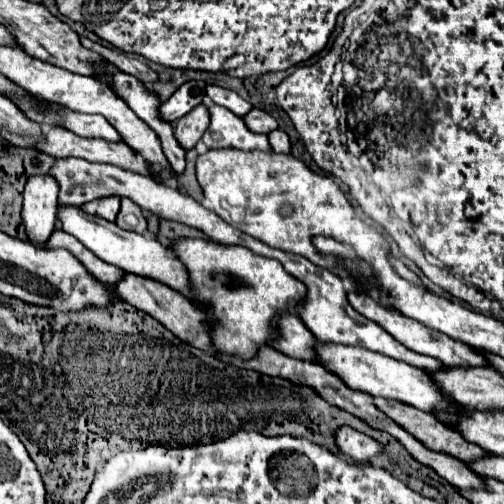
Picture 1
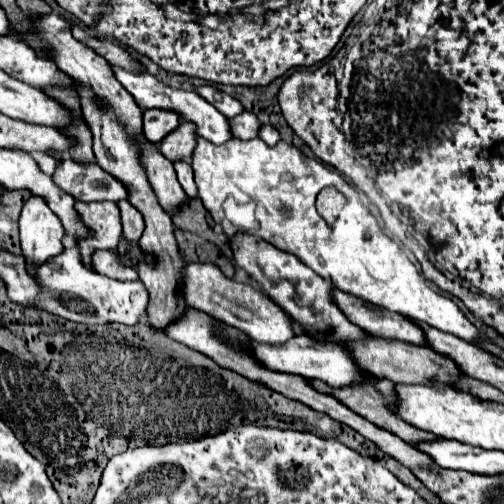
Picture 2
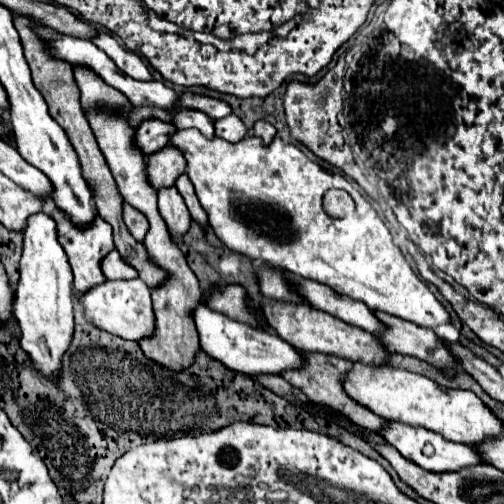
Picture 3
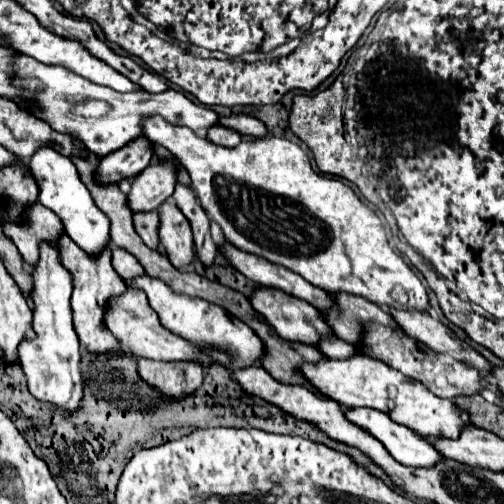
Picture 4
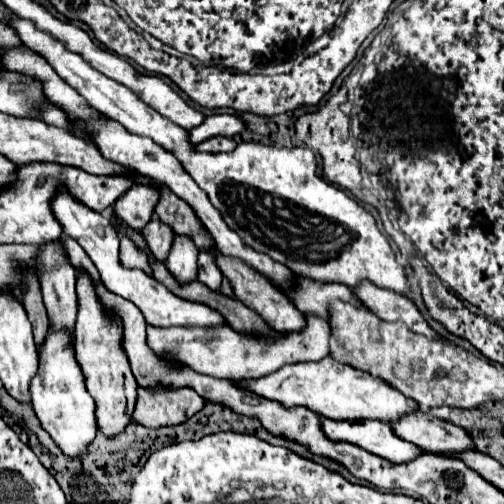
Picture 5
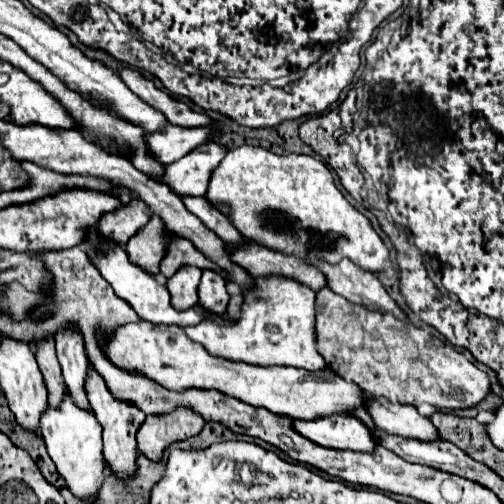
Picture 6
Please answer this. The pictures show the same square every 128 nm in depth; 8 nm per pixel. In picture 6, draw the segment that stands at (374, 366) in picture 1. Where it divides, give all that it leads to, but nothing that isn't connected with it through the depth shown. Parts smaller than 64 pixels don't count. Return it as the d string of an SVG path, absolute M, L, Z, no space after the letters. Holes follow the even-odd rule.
M92 228L88 232L88 238L84 240L84 246L86 246L86 252L88 252L88 258L92 260L92 264L100 270L100 274L108 280L108 284L114 288L114 292L126 300L140 318L144 318L146 322L150 324L176 324L176 326L192 326L192 324L198 324L202 320L202 316L190 308L190 310L184 310L184 312L178 312L176 308L172 308L170 304L170 294L166 290L166 286L158 284L150 274L146 274L144 270L140 270L136 264L128 262L128 256L122 248L118 248L116 244L108 244L104 250L98 250L98 242L100 242L100 236L96 232L96 228Z

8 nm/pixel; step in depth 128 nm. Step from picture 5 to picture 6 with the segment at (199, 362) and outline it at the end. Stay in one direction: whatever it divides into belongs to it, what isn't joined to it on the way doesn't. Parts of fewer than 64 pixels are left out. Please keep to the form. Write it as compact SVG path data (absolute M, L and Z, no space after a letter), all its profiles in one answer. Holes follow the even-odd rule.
M254 278L252 286L244 290L244 314L236 324L220 326L212 320L202 320L196 326L186 326L184 332L194 342L202 344L212 356L240 360L256 366L294 366L308 372L328 368L316 352L314 328L314 296L308 286L292 278Z

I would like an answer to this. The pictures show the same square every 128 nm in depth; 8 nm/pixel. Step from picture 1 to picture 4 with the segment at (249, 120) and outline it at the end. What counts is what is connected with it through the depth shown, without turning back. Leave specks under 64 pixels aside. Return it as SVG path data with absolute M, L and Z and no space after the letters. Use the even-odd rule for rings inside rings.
M212 126L212 128L208 128L206 138L212 140L212 144L220 144L220 146L226 146L226 148L238 146L240 140L242 140L238 132L230 130L230 128L224 128L224 126Z

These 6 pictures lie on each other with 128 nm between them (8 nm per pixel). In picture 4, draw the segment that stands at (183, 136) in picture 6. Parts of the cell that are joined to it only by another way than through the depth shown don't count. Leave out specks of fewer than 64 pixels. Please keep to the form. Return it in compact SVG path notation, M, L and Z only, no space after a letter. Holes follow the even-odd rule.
M238 114L238 116L222 116L218 120L220 126L226 126L226 128L232 128L234 132L240 132L242 136L264 136L266 134L266 126L252 118L252 116L244 116L244 114Z

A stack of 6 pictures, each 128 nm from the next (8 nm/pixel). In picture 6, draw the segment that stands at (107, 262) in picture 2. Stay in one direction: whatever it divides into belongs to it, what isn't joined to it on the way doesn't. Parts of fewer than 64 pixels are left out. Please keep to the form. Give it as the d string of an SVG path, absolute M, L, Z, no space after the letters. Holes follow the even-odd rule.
M152 216L150 222L136 236L132 236L130 242L126 244L126 252L128 252L130 262L148 270L150 274L158 274L160 260L168 252L170 236L172 234L168 232L168 228L160 220L160 216Z

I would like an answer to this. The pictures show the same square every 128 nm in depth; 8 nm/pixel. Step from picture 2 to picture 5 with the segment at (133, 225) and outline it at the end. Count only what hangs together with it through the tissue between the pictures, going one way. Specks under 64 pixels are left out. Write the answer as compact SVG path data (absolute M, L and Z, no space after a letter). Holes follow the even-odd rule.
M156 216L142 228L142 236L148 244L148 248L152 250L152 254L156 256L156 260L166 262L168 252L172 248L172 240L174 240L174 232L172 228L168 228L166 224L162 224L160 220L156 220Z

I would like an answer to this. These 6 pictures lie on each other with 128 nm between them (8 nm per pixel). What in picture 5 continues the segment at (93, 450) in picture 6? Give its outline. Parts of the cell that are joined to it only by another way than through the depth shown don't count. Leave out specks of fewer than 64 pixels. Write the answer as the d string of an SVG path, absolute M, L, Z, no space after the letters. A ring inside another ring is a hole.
M48 330L46 344L40 354L40 368L32 380L32 406L50 438L60 446L62 454L70 460L78 460L88 454L90 442L96 438L96 404L84 386L84 376L76 362L74 350L68 346L70 336L66 330Z

